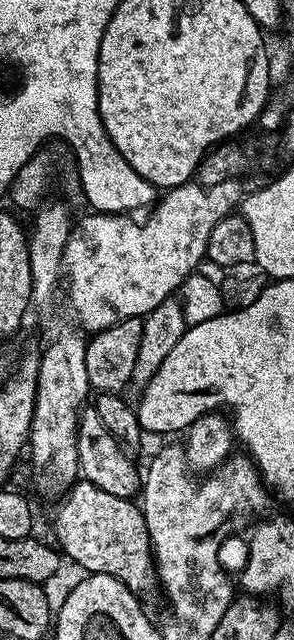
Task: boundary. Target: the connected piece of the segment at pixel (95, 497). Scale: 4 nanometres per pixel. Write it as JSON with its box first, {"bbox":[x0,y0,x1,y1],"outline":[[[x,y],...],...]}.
{"bbox":[54,481,156,593],"outline":[[[78,481],[59,503],[62,504],[54,515],[54,535],[65,558],[67,555],[72,562],[79,563],[83,572],[116,577],[116,581],[135,593],[143,593],[150,586],[155,586],[156,568],[148,525],[142,516],[141,506],[134,499],[112,497],[112,493],[96,489],[96,485]]]}

